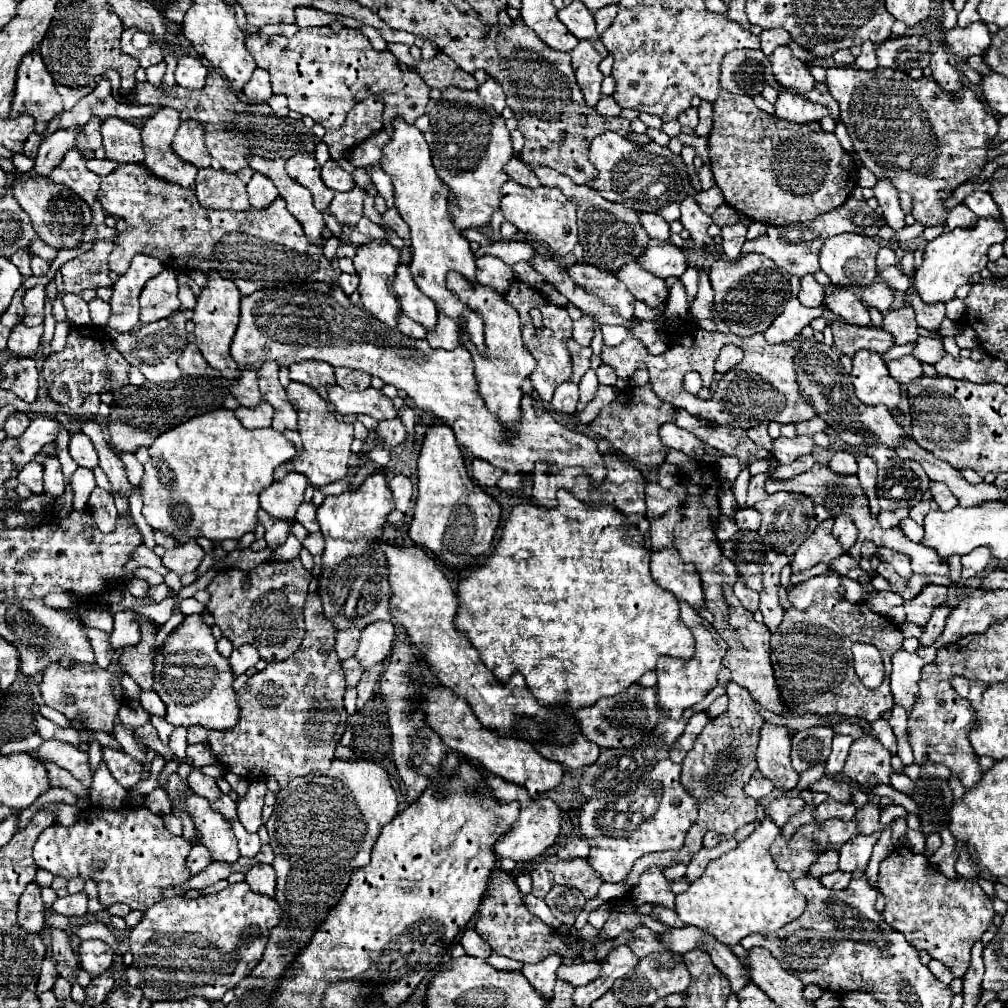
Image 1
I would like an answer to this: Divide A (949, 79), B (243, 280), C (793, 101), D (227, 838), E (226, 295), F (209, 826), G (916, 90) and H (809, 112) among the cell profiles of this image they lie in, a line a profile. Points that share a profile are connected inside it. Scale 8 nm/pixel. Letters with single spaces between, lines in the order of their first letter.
A
B
C H
D F
E
G

